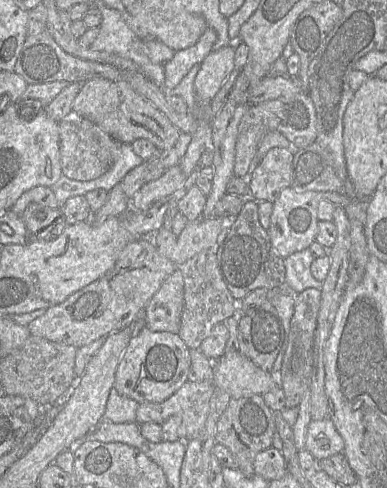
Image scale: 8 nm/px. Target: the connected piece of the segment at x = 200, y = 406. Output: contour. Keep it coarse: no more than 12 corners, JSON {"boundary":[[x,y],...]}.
{"boundary":[[213,380],[186,381],[161,403],[139,404],[138,424],[177,415],[184,442],[205,427]]}

